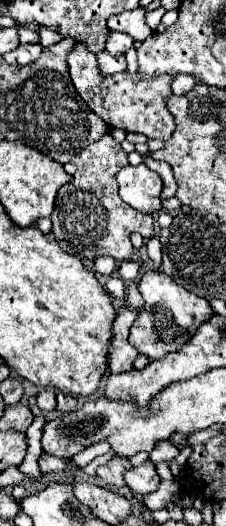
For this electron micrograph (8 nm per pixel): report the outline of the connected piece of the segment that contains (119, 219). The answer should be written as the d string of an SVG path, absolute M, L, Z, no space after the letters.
M105 134L101 140L75 156L75 160L65 164L65 172L71 174L73 180L57 192L55 210L51 214L53 234L59 244L67 244L67 250L85 262L91 262L97 256L111 256L117 262L129 260L133 254L129 236L133 232L153 236L153 218L127 206L117 194L115 174L127 164L125 150L113 140L111 134Z

